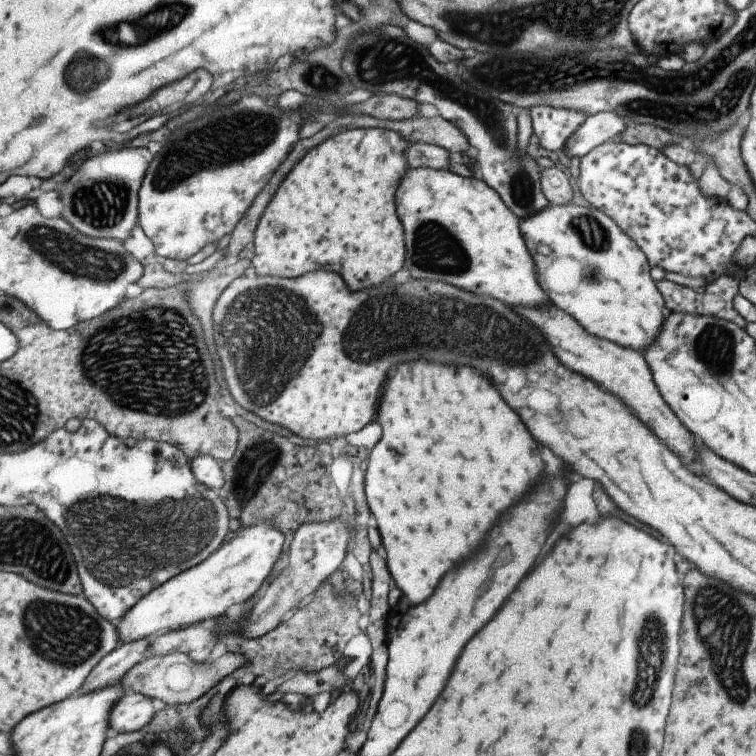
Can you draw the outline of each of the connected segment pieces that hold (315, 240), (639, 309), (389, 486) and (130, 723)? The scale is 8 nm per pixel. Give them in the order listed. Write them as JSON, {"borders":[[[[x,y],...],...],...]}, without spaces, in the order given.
{"borders":[[[[351,129],[344,130],[336,135],[330,136],[315,148],[312,148],[295,166],[287,173],[287,176],[279,183],[272,197],[263,209],[261,216],[258,218],[251,246],[248,250],[250,265],[257,276],[299,276],[309,270],[331,270],[339,274],[345,282],[345,286],[351,292],[362,291],[371,287],[379,286],[389,276],[395,274],[404,265],[405,247],[404,247],[404,230],[396,215],[396,208],[393,208],[393,192],[396,193],[398,180],[402,174],[409,168],[403,160],[401,152],[410,145],[404,141],[397,133],[385,129]]],[[[571,203],[570,205],[547,205],[544,209],[535,212],[534,215],[526,216],[519,222],[519,230],[525,238],[525,244],[529,246],[529,252],[533,250],[535,246],[535,274],[537,274],[537,284],[545,290],[545,296],[549,296],[549,300],[569,312],[589,334],[597,336],[597,338],[605,338],[609,342],[617,342],[621,346],[629,346],[629,348],[635,348],[641,352],[641,348],[646,349],[646,346],[652,343],[652,340],[656,337],[657,333],[660,333],[660,328],[664,324],[665,308],[664,302],[661,298],[660,292],[656,289],[655,282],[649,277],[649,266],[645,255],[637,248],[637,245],[609,218],[606,217],[601,211],[594,209],[589,205],[578,206]]],[[[425,360],[397,364],[397,370],[393,370],[391,378],[387,380],[383,400],[381,400],[379,412],[377,412],[377,422],[379,422],[383,434],[367,456],[369,460],[367,460],[367,474],[364,474],[363,485],[365,500],[367,500],[371,514],[377,520],[377,530],[379,530],[381,544],[385,550],[386,567],[390,578],[395,580],[397,588],[411,604],[419,604],[431,594],[431,590],[437,584],[439,574],[443,570],[451,568],[451,562],[457,560],[459,554],[463,554],[463,558],[465,558],[475,548],[479,548],[481,536],[485,536],[485,532],[495,524],[499,514],[505,508],[509,508],[515,500],[519,500],[523,496],[523,492],[527,492],[527,488],[541,476],[543,462],[539,458],[537,444],[533,442],[533,438],[529,436],[529,432],[525,430],[525,426],[517,418],[517,414],[513,410],[509,410],[509,406],[503,402],[503,398],[497,394],[497,390],[493,390],[493,386],[489,384],[489,380],[485,376],[481,376],[477,370],[467,368],[467,366],[443,366],[443,364],[425,362]]],[[[137,693],[123,694],[110,706],[108,732],[119,734],[139,730],[151,720],[154,712],[150,699]]]]}

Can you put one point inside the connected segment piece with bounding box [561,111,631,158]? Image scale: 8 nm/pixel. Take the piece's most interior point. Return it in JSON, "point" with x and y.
{"point":[604,126]}

